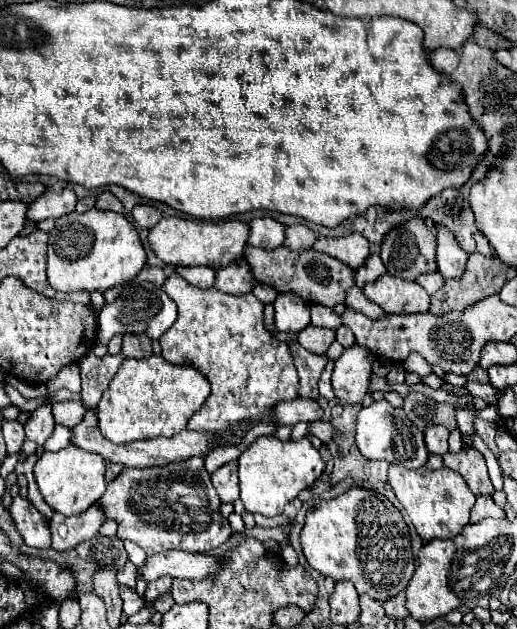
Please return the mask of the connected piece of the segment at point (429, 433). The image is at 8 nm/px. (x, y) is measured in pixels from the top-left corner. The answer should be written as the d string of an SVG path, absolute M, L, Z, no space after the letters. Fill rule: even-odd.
M432 424L424 430L426 448L430 454L446 454L448 452L448 430L440 424Z

